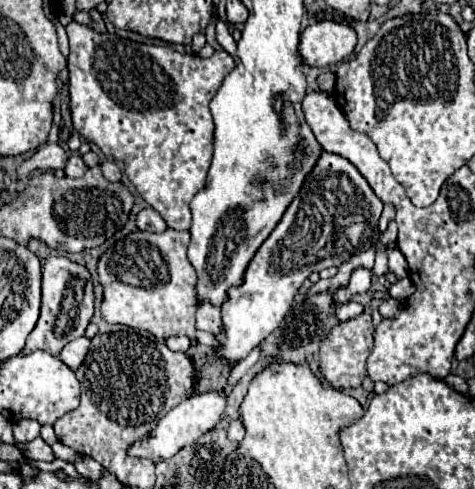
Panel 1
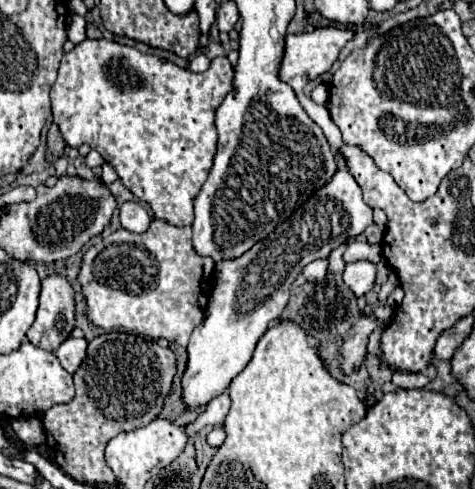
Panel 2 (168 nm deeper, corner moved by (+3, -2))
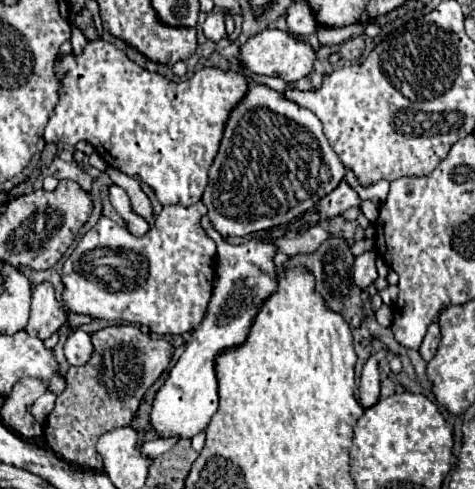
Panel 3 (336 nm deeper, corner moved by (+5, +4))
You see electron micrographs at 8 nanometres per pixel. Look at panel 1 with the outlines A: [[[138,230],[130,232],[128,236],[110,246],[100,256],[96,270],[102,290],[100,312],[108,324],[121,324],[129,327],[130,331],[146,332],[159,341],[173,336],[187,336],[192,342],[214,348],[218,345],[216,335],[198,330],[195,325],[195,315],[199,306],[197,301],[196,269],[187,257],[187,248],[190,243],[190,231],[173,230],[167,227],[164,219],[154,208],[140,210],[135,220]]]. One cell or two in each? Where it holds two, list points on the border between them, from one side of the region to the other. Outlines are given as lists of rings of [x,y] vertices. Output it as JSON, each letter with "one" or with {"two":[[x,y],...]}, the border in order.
{"A":{"two":[[166,226],[158,232],[138,230]]}}

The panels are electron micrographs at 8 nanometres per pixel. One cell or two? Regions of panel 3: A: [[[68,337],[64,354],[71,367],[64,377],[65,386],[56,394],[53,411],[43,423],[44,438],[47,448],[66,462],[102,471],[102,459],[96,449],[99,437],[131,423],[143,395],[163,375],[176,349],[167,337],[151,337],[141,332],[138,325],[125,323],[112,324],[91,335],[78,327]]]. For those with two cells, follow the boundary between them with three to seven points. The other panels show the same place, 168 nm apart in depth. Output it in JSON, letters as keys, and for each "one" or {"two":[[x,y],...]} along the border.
{"A":{"two":[[90,335],[93,347],[91,357],[82,365],[73,365],[71,367]]}}

